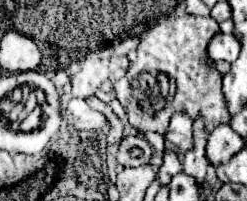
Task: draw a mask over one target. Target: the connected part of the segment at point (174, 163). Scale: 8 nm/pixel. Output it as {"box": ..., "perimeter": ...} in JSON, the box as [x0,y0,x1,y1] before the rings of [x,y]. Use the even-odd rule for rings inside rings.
{"box":[158,149,182,185],"perimeter":[[[166,149],[164,151],[164,161],[162,161],[160,169],[158,169],[158,181],[160,181],[160,185],[168,185],[170,179],[174,175],[178,175],[180,171],[182,171],[182,161],[178,159],[178,153],[172,151],[172,149]]]}

